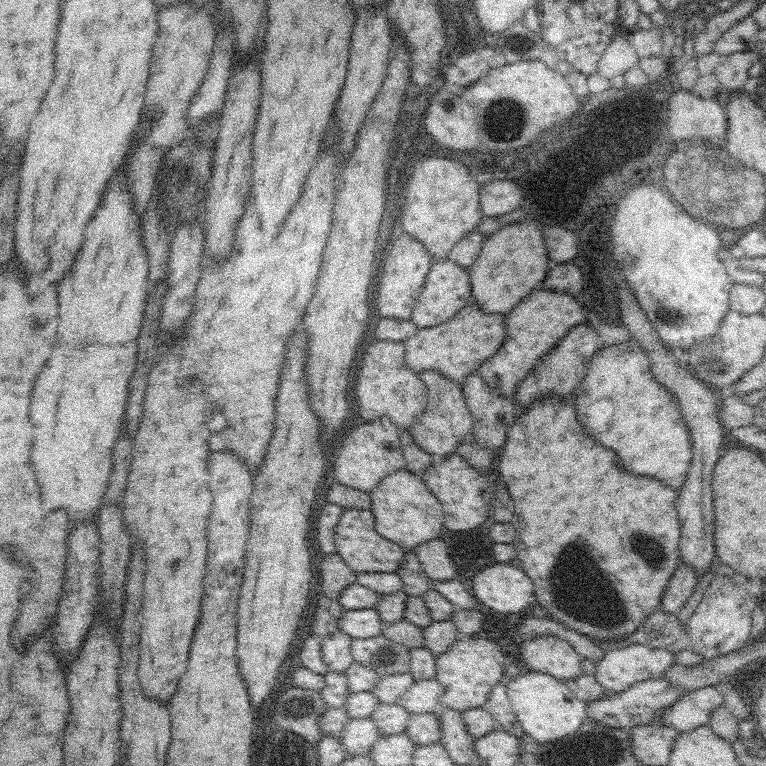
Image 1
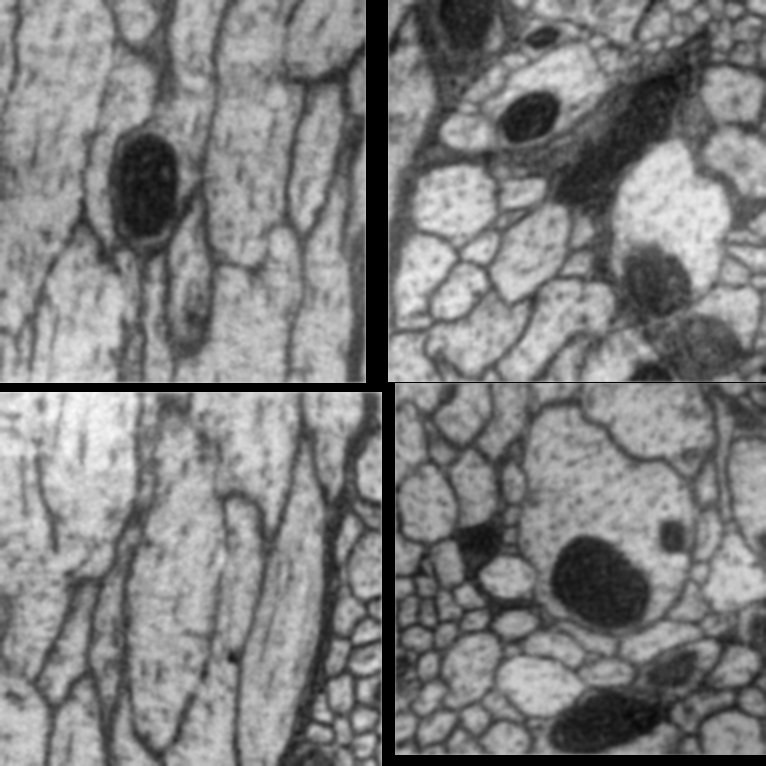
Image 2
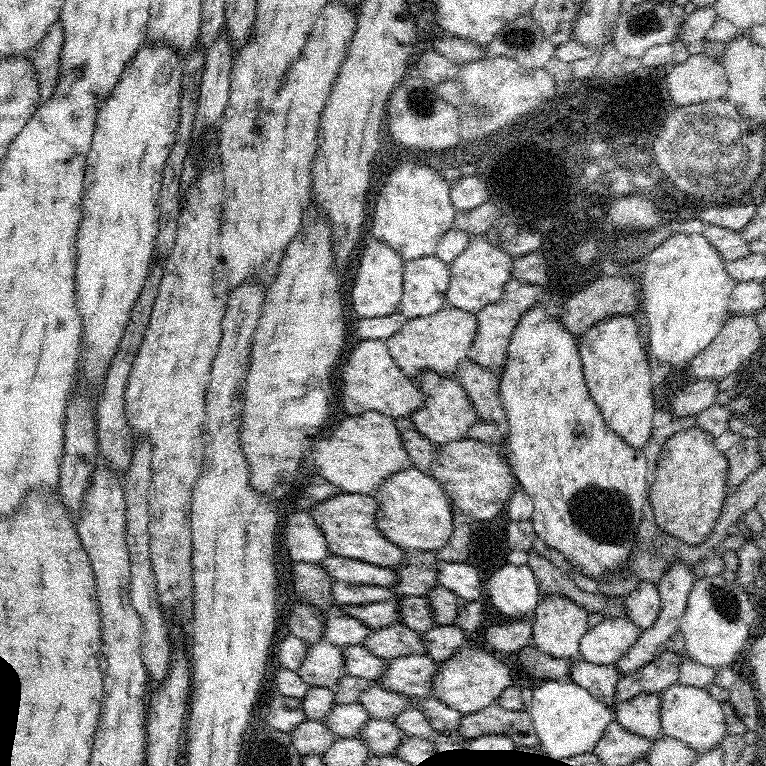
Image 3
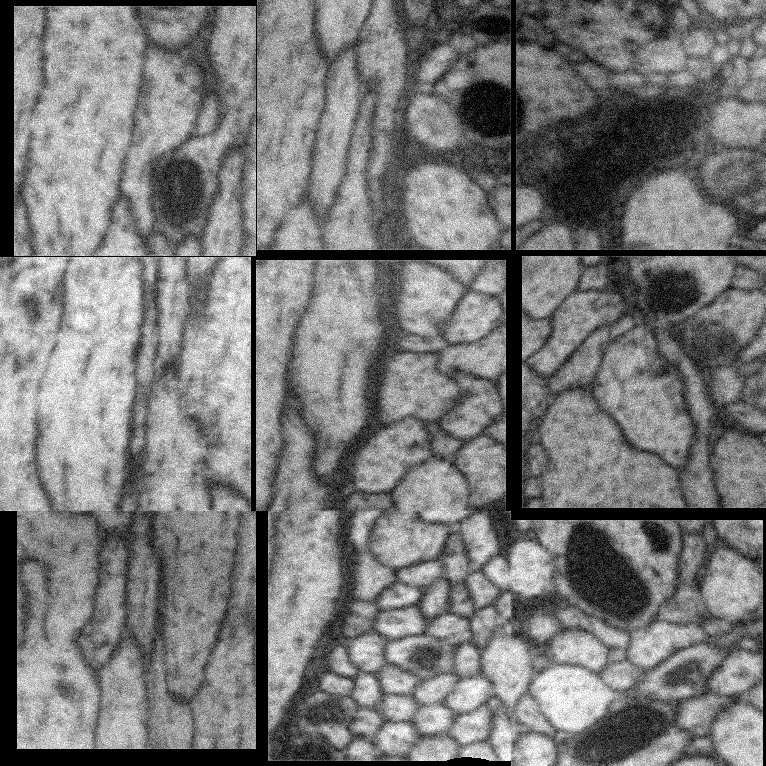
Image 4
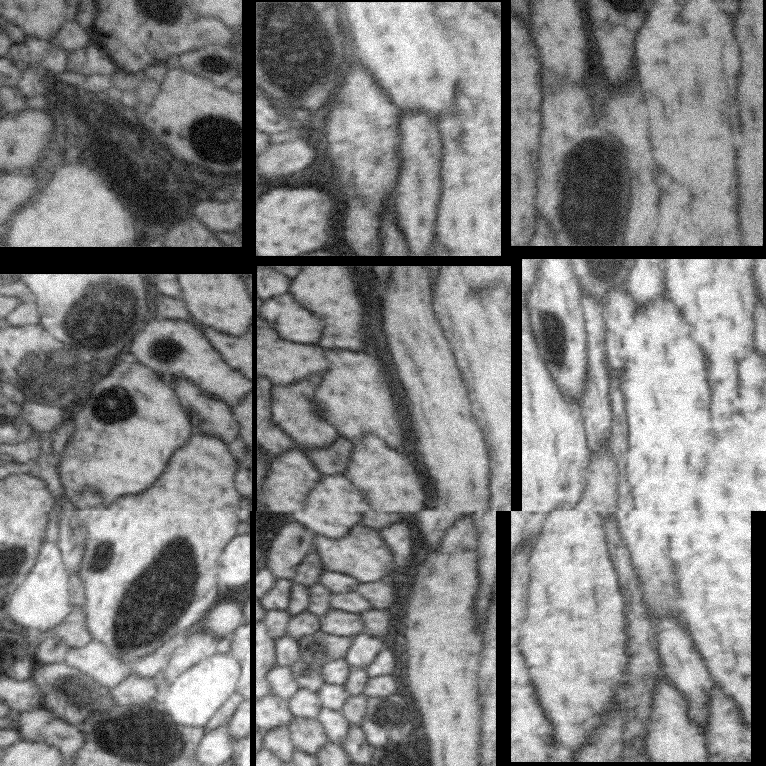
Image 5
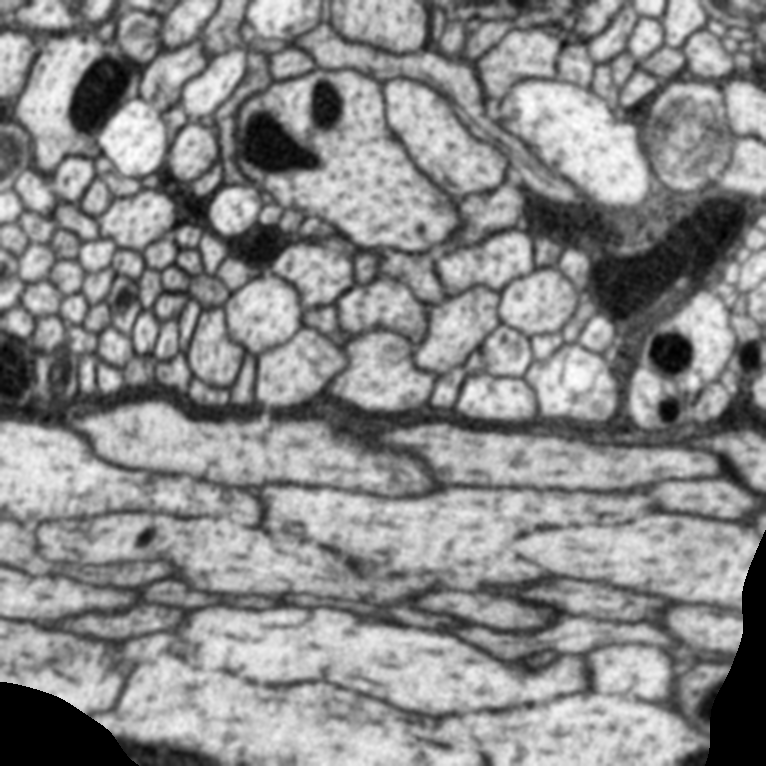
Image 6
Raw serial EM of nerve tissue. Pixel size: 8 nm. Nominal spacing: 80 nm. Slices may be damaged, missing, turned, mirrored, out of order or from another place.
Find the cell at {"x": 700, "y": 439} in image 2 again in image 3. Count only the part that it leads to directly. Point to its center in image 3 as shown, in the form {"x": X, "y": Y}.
{"x": 615, "y": 367}

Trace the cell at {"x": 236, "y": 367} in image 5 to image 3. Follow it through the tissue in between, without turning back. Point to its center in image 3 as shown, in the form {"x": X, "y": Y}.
{"x": 436, "y": 344}

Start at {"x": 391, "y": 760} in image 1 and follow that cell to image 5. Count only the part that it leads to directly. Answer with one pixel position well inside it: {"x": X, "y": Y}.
{"x": 308, "y": 735}

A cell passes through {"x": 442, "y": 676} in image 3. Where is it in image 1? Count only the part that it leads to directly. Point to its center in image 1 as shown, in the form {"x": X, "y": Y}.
{"x": 475, "y": 665}

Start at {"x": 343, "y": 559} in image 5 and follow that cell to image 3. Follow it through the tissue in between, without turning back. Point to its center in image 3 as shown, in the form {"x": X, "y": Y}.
{"x": 345, "y": 521}

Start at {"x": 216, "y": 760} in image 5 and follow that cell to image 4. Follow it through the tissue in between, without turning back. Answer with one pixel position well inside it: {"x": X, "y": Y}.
{"x": 535, "y": 754}

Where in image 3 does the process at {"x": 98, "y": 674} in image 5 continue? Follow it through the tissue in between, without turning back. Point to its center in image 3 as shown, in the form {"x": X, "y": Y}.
{"x": 605, "y": 644}

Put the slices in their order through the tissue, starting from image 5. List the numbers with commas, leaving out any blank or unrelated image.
5, 2, 4, 1, 6, 3

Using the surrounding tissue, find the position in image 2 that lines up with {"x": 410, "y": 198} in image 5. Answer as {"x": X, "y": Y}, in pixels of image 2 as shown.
{"x": 312, "y": 199}

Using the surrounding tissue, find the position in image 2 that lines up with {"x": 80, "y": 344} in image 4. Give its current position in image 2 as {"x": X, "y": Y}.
{"x": 62, "y": 348}

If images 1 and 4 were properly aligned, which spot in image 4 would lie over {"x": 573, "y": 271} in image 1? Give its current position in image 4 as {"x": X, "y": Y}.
{"x": 596, "y": 271}

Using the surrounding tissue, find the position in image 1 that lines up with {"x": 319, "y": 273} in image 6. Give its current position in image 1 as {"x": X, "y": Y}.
{"x": 455, "y": 488}

